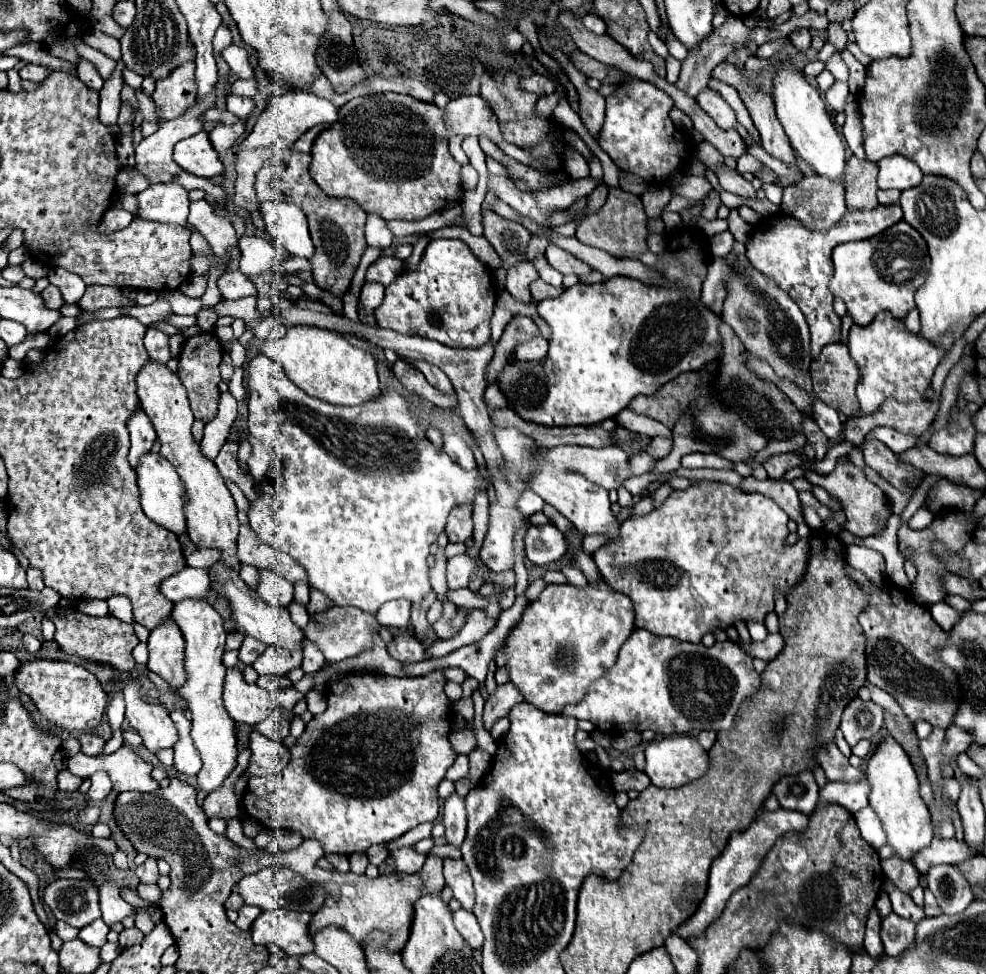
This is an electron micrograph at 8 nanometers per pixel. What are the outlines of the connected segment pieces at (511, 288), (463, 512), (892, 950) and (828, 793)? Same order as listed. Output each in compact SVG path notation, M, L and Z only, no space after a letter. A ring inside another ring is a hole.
M525 261L519 263L517 267L511 267L507 271L507 279L505 279L505 289L519 301L529 303L531 301L531 293L529 293L529 283L535 281L539 277L535 263L533 261Z
M459 505L449 513L447 535L451 543L465 543L473 537L473 505Z
M891 913L881 923L881 939L885 945L885 953L897 957L915 943L915 923Z
M863 771L863 777L861 781L835 781L835 783L827 783L821 793L819 793L819 805L821 803L839 803L843 805L845 809L849 809L851 813L867 807L867 797L869 797L869 781L867 781L867 775Z

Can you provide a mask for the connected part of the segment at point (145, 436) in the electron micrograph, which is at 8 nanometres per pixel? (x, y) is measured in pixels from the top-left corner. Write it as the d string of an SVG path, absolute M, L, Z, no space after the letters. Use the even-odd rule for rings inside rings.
M141 407L135 409L135 413L127 421L127 429L131 433L131 451L129 451L129 463L135 469L137 461L143 453L147 453L155 441L155 429L151 425L151 419L147 413L143 413Z

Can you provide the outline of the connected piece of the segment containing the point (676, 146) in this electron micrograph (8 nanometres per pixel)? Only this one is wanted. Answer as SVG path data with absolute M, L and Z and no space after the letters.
M629 79L629 83L625 83L615 95L607 97L607 115L605 115L601 135L599 135L601 149L615 161L615 165L619 169L635 173L635 175L643 177L645 181L663 181L669 173L673 173L681 167L685 153L687 153L685 133L679 133L677 127L669 119L671 109L673 109L673 101L665 91L657 89L655 85L651 85L647 81Z

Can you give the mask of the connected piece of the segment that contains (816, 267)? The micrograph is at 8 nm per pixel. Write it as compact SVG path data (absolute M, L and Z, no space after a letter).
M879 205L871 211L865 211L865 209L845 211L845 215L839 219L835 227L823 229L823 231L805 229L801 221L795 221L795 217L787 213L769 215L753 229L745 245L747 259L757 271L777 281L777 285L785 293L789 293L789 297L805 313L809 321L809 329L811 329L811 359L817 359L825 345L837 343L839 331L841 331L841 319L833 311L833 295L827 289L833 277L833 261L831 261L833 247L845 241L859 241L859 239L875 237L883 233L887 227L899 223L901 219L903 219L903 211L899 205L887 205L887 207Z

